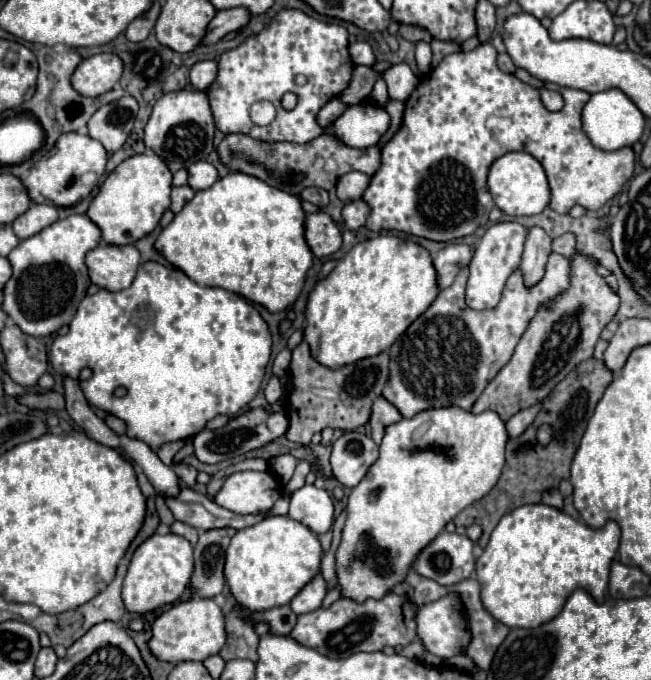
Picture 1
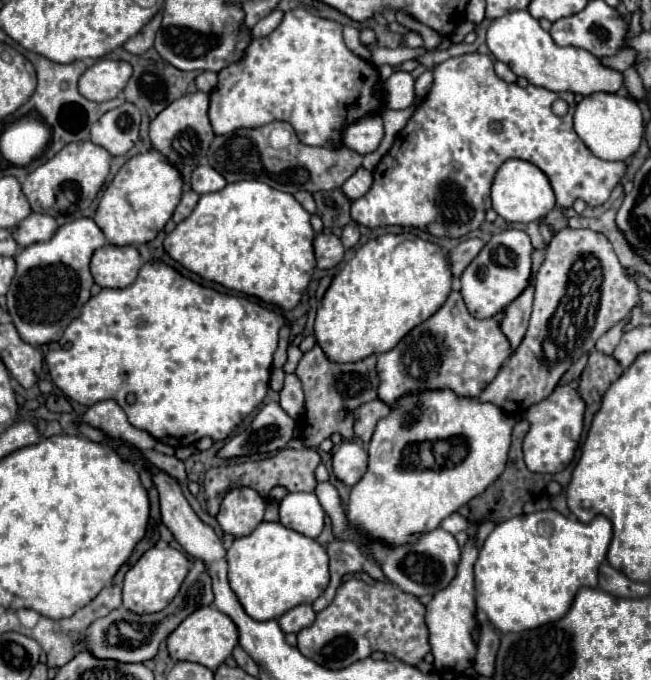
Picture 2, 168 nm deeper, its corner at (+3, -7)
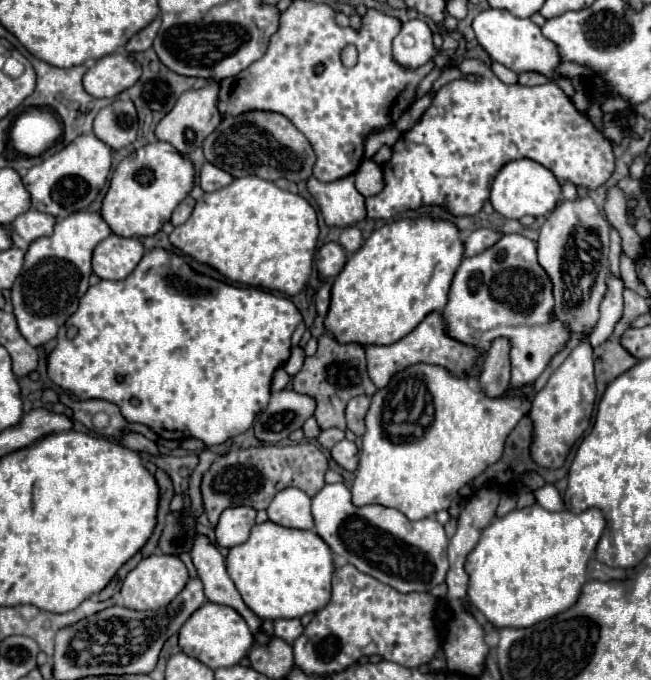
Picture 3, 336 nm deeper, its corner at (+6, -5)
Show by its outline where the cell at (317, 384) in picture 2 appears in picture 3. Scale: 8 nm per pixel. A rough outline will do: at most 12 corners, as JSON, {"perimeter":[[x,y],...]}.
{"perimeter":[[318,337],[292,377],[318,401],[322,429],[346,429],[344,409],[374,395],[364,347]]}

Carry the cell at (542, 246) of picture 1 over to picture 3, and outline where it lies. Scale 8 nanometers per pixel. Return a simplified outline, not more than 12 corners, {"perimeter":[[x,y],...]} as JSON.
{"perimeter":[[506,339],[494,341],[478,375],[490,399],[502,397],[510,381]]}

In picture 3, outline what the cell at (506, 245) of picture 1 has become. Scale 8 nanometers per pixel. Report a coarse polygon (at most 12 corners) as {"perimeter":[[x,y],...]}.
{"perimeter":[[518,233],[466,257],[442,319],[478,349],[510,341],[508,391],[566,347],[536,243]]}

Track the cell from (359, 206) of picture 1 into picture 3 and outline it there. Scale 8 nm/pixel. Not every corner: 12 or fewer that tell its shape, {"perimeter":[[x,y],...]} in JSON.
{"perimeter":[[356,227],[340,233],[340,245],[348,253],[358,251],[362,233]]}

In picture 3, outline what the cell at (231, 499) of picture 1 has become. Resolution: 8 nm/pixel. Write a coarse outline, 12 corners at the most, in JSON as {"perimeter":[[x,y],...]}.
{"perimeter":[[250,507],[226,509],[216,543],[226,549],[244,543],[256,523]]}

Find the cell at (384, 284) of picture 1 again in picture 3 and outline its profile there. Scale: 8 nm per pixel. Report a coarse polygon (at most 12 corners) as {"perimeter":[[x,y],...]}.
{"perimeter":[[398,219],[350,255],[326,329],[390,345],[442,311],[450,221]]}

